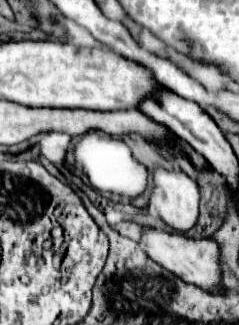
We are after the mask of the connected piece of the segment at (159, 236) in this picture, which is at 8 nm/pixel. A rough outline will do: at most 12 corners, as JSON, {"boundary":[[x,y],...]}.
{"boundary":[[140,227],[152,261],[182,281],[220,291],[218,245]]}

